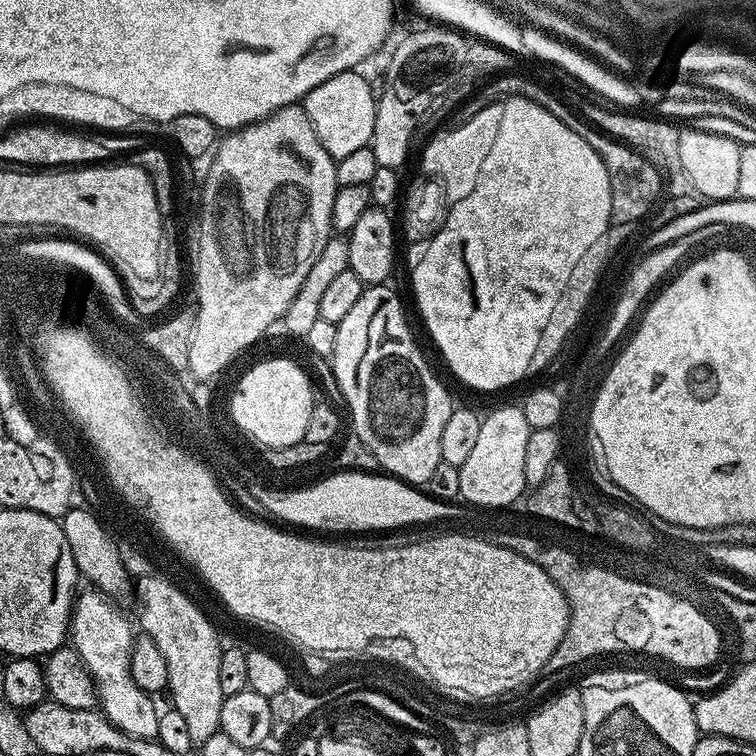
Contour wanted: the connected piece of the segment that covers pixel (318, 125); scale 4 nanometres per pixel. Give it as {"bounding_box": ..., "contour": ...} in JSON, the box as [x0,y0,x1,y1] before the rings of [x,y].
{"bounding_box":[302,70,376,160],"contour":[[[356,70],[334,74],[334,78],[322,82],[322,86],[314,86],[314,90],[304,97],[302,107],[314,126],[314,134],[318,134],[322,146],[333,160],[341,160],[346,158],[346,154],[371,145],[376,101],[370,94],[368,78],[360,76]]]}

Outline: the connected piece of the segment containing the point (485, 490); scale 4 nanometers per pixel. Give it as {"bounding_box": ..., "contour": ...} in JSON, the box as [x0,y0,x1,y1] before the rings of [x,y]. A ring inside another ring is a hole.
{"bounding_box":[459,406,529,508],"contour":[[[520,406],[496,408],[481,419],[476,445],[459,468],[462,478],[461,501],[469,500],[480,508],[504,508],[517,499],[516,504],[525,495],[524,464],[529,431],[526,414]]]}

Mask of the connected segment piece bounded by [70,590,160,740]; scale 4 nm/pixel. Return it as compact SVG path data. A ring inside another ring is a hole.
M81 591L77 595L70 617L70 644L80 656L84 668L96 686L99 707L107 720L113 720L123 732L134 738L154 740L158 734L160 712L151 695L130 678L130 650L134 639L132 624L115 608L103 592Z

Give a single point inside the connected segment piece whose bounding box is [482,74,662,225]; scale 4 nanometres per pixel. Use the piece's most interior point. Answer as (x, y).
(635, 184)

